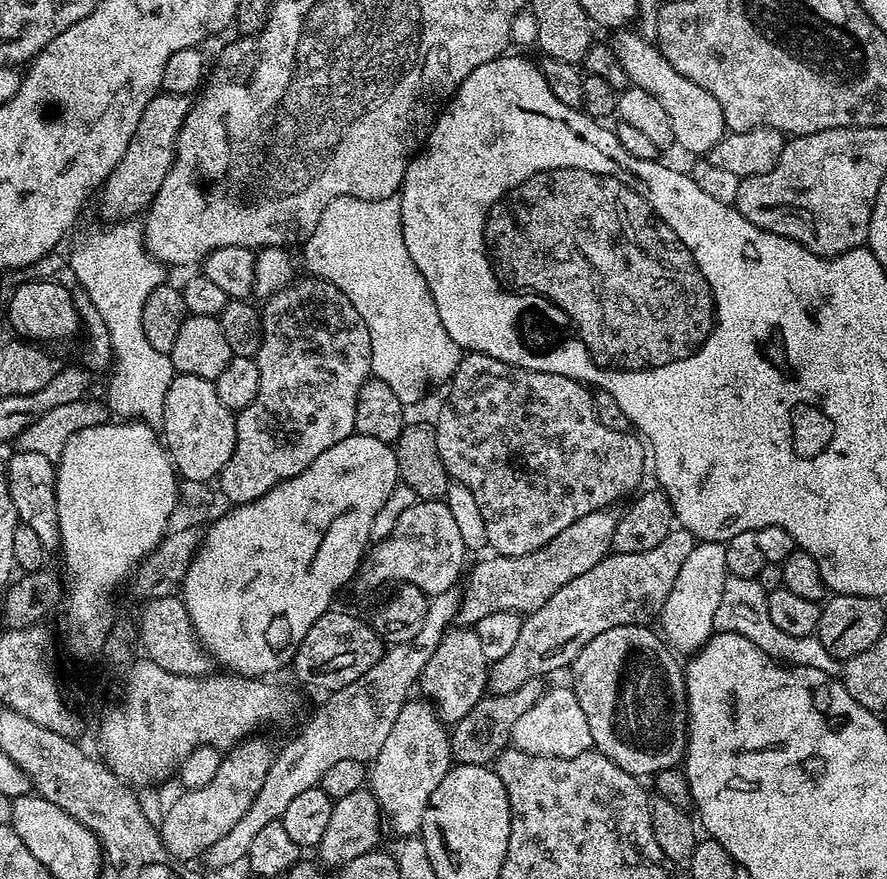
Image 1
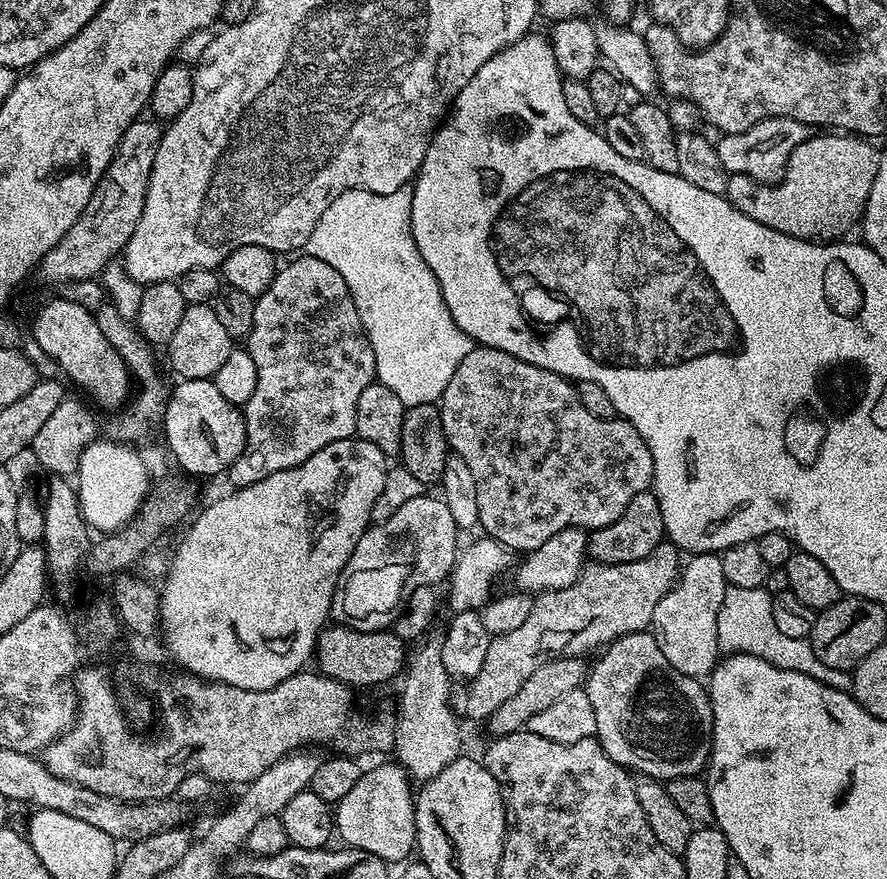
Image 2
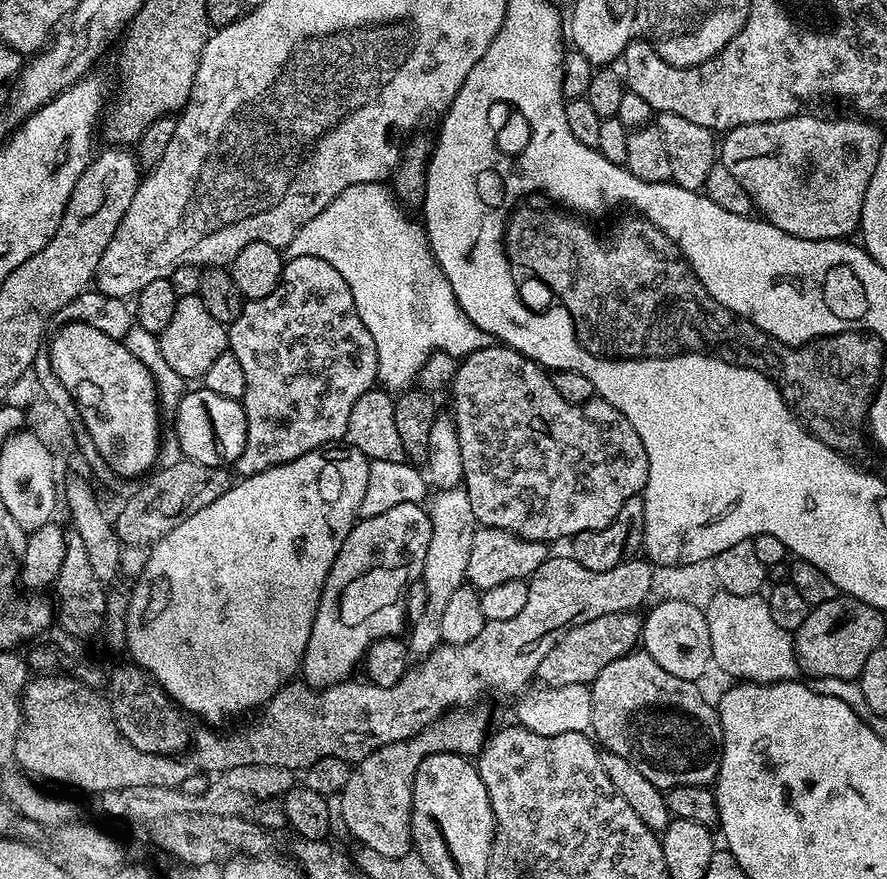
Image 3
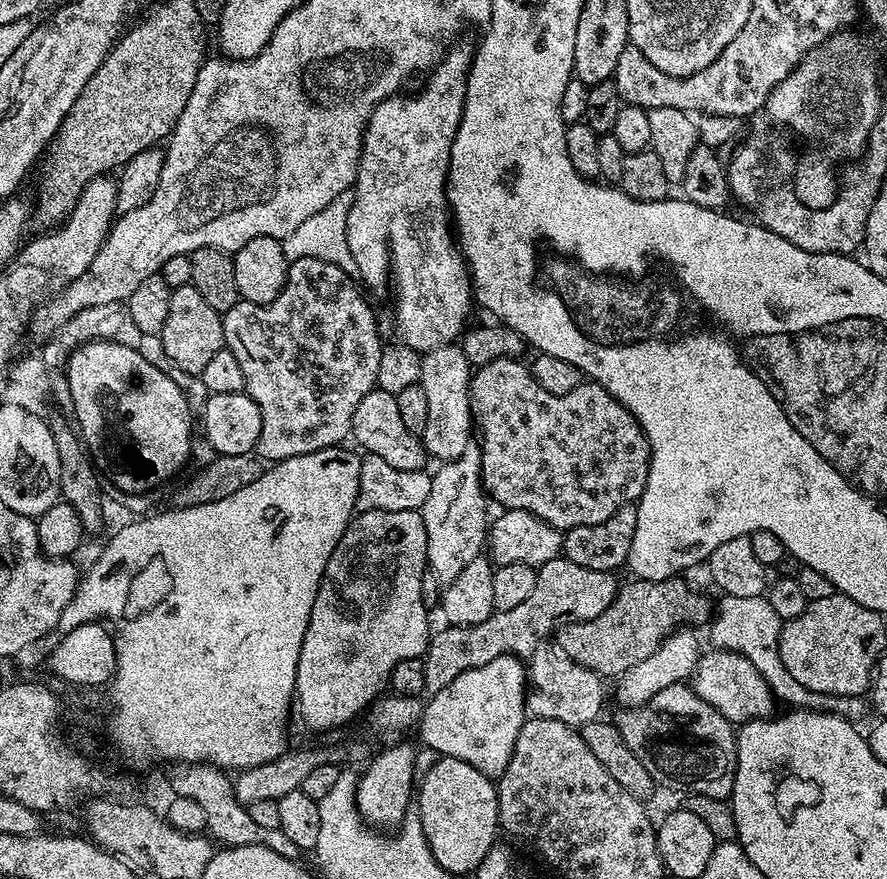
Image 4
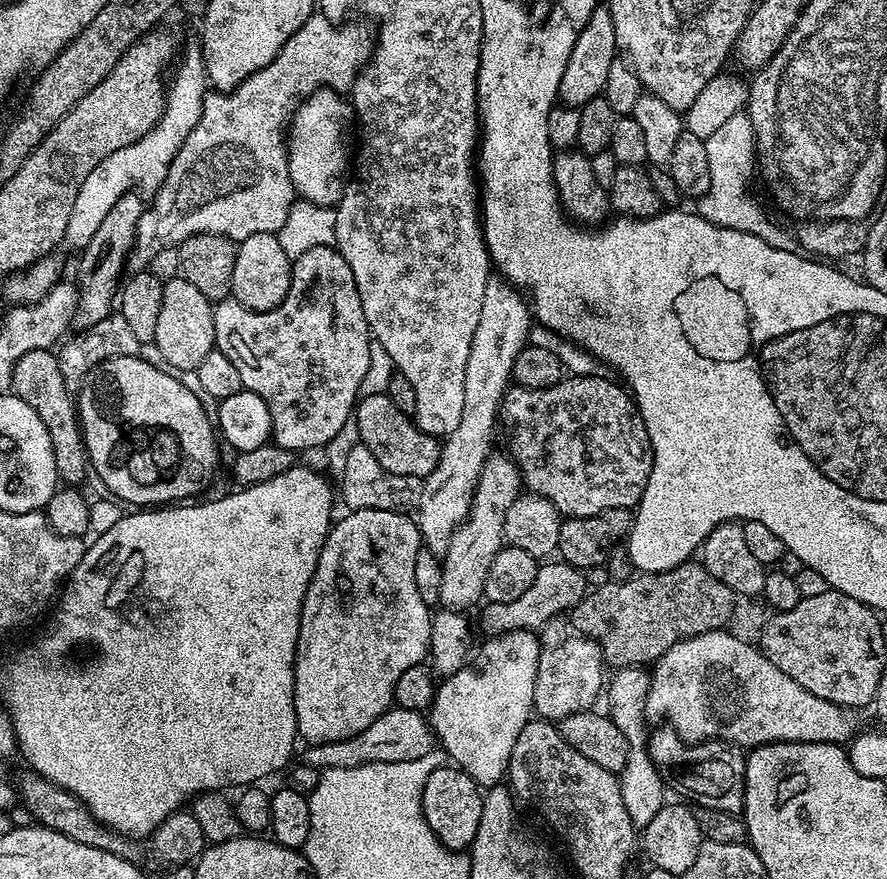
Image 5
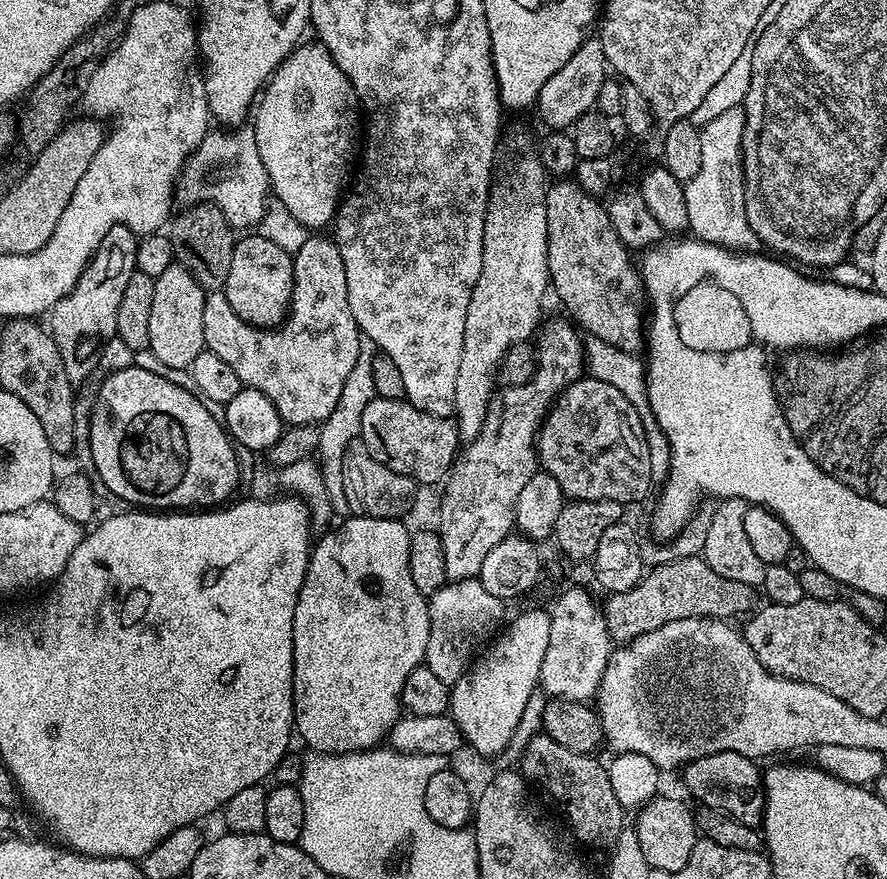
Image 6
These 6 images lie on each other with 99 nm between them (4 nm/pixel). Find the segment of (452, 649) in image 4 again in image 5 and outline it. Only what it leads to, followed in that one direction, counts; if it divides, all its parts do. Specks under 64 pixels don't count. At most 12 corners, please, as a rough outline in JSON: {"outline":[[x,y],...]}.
{"outline":[[537,567],[514,602],[483,605],[485,637],[540,630],[586,595],[585,573]]}

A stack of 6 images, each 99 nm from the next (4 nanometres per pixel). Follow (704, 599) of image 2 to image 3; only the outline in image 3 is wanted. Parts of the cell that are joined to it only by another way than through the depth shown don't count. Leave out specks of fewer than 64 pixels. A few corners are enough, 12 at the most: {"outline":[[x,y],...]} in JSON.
{"outline":[[659,601],[641,625],[663,669],[701,681],[711,667],[707,613]]}

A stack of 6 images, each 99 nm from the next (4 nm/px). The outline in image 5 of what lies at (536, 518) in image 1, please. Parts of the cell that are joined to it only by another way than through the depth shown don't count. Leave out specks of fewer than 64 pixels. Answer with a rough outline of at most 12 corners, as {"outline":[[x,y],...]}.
{"outline":[[604,374],[512,386],[523,487],[564,518],[635,509],[652,443]]}

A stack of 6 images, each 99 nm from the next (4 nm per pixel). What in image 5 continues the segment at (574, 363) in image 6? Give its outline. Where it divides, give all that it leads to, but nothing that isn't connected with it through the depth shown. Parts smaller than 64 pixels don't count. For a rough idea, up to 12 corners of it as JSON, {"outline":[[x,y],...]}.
{"outline":[[507,455],[484,463],[442,558],[440,604],[484,600],[490,562],[505,547],[506,510],[522,494]]}

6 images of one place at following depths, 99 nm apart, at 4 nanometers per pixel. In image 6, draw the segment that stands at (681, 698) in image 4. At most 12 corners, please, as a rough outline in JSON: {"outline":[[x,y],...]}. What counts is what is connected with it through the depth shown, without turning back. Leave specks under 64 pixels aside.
{"outline":[[719,752],[683,765],[697,805],[764,823],[761,769]]}

